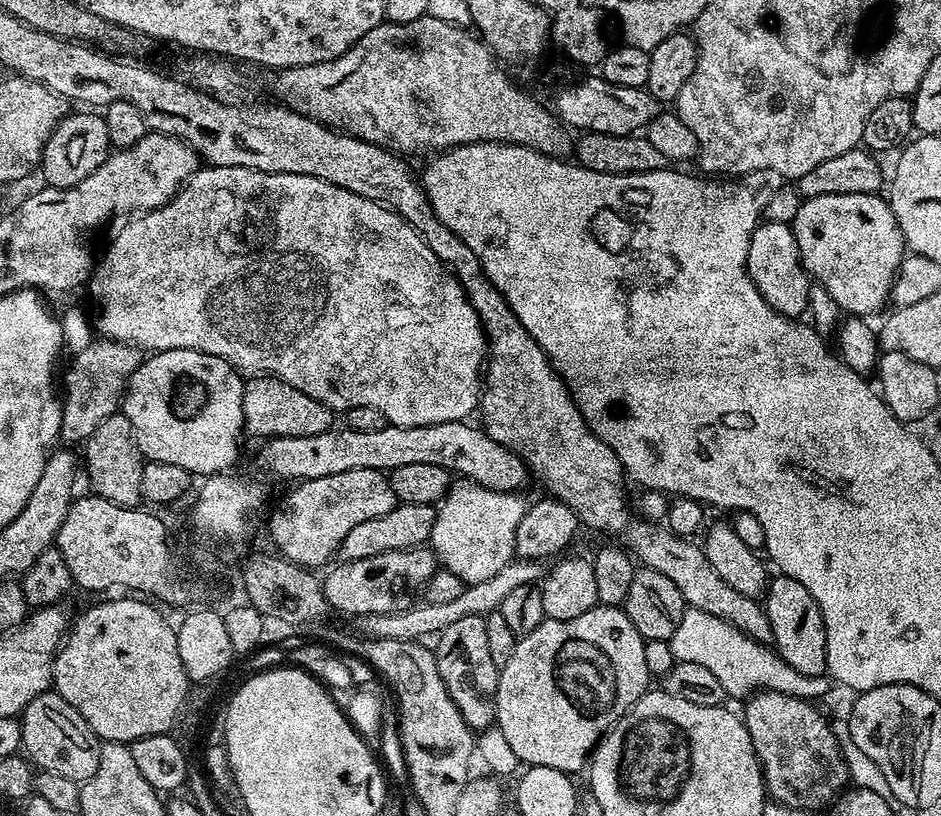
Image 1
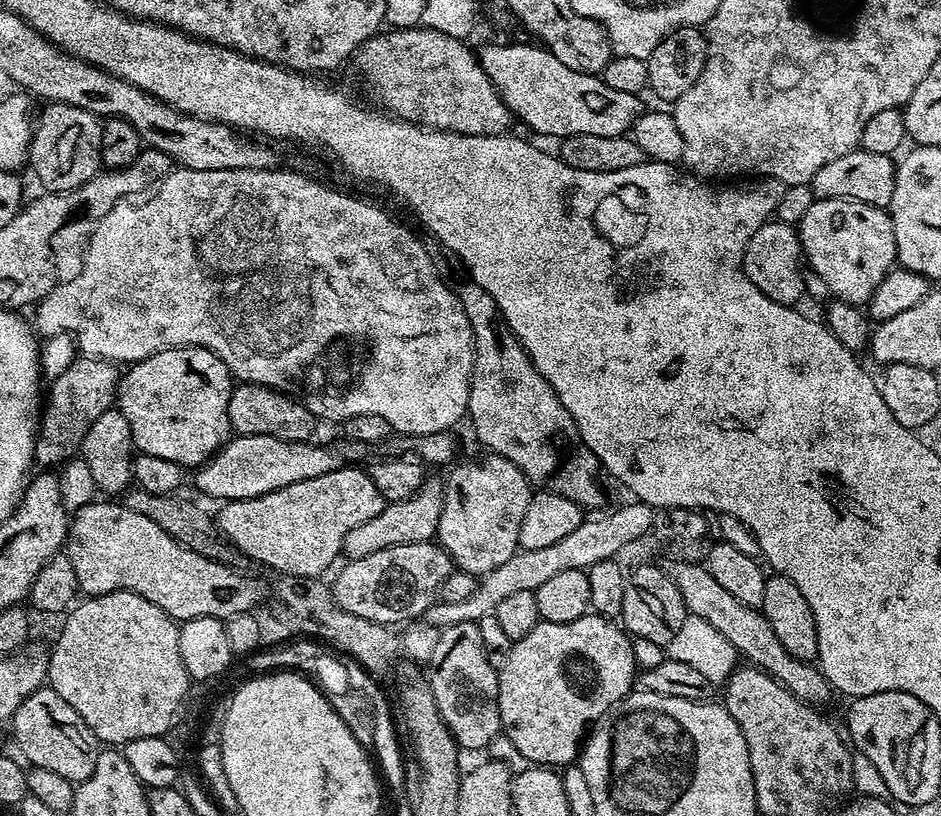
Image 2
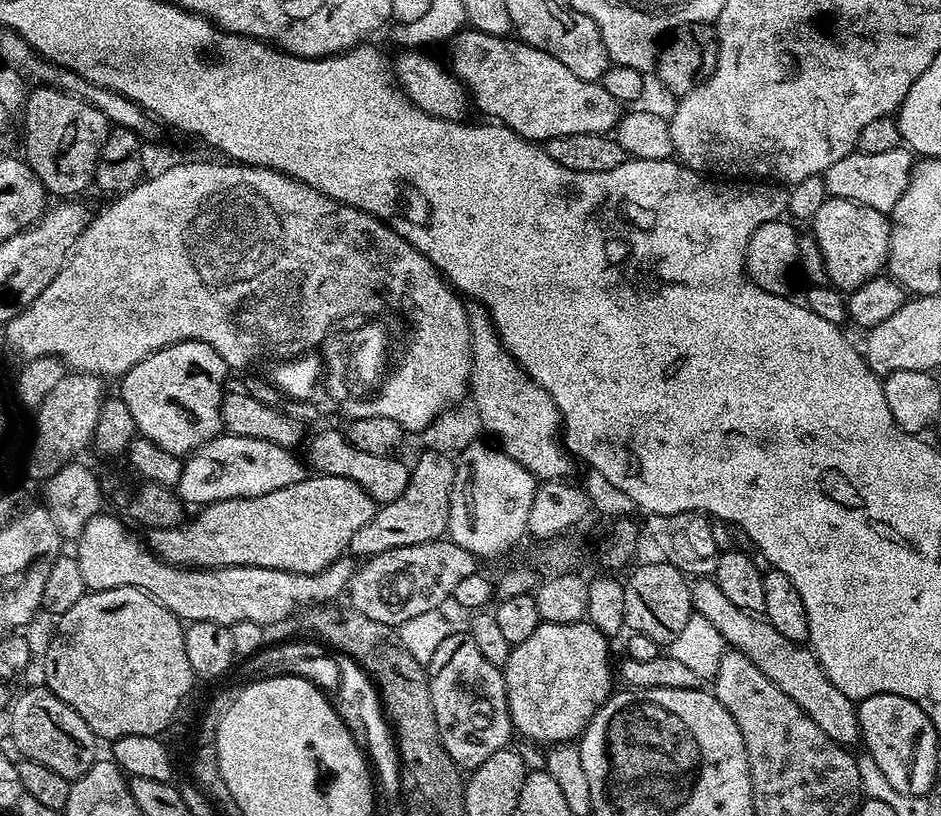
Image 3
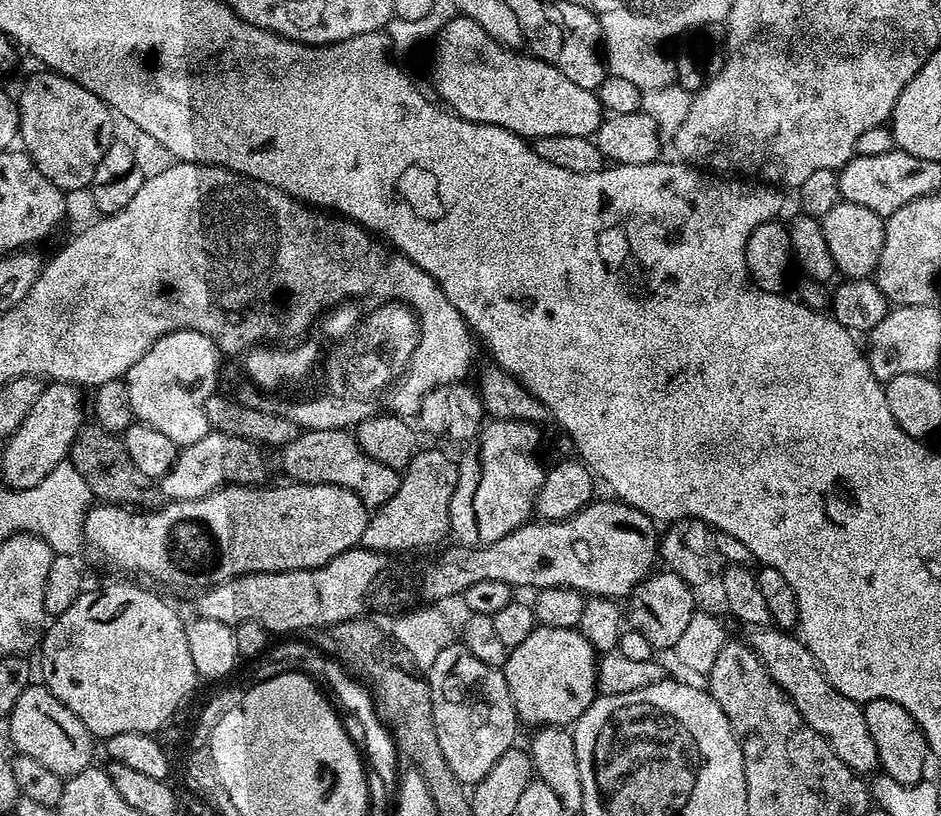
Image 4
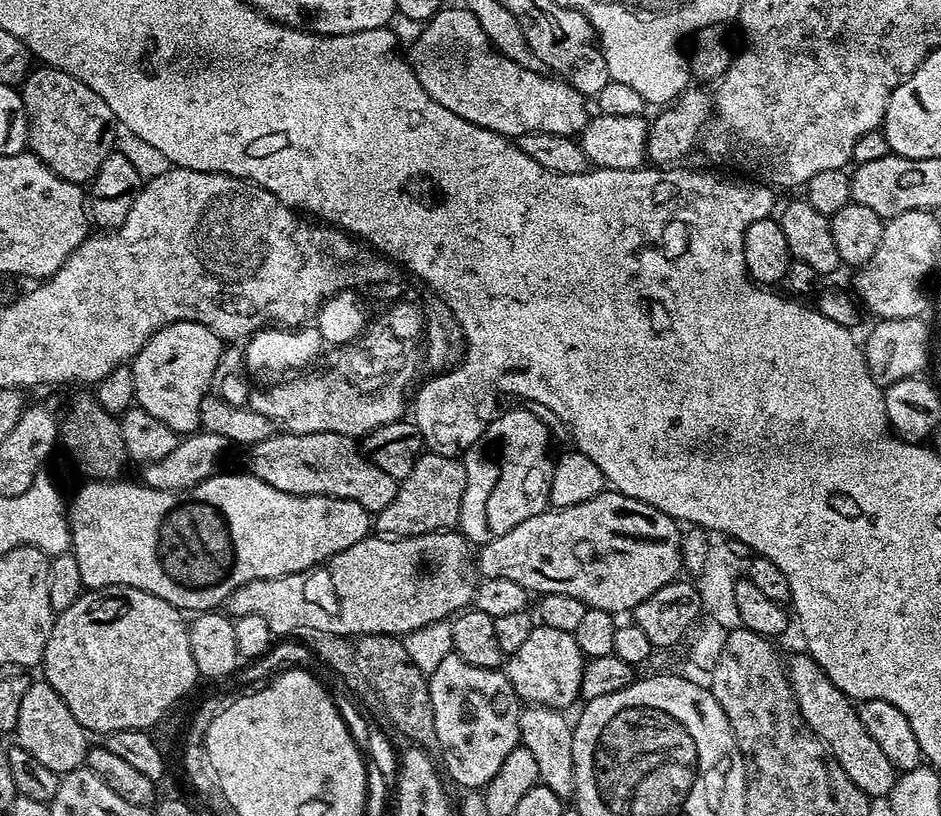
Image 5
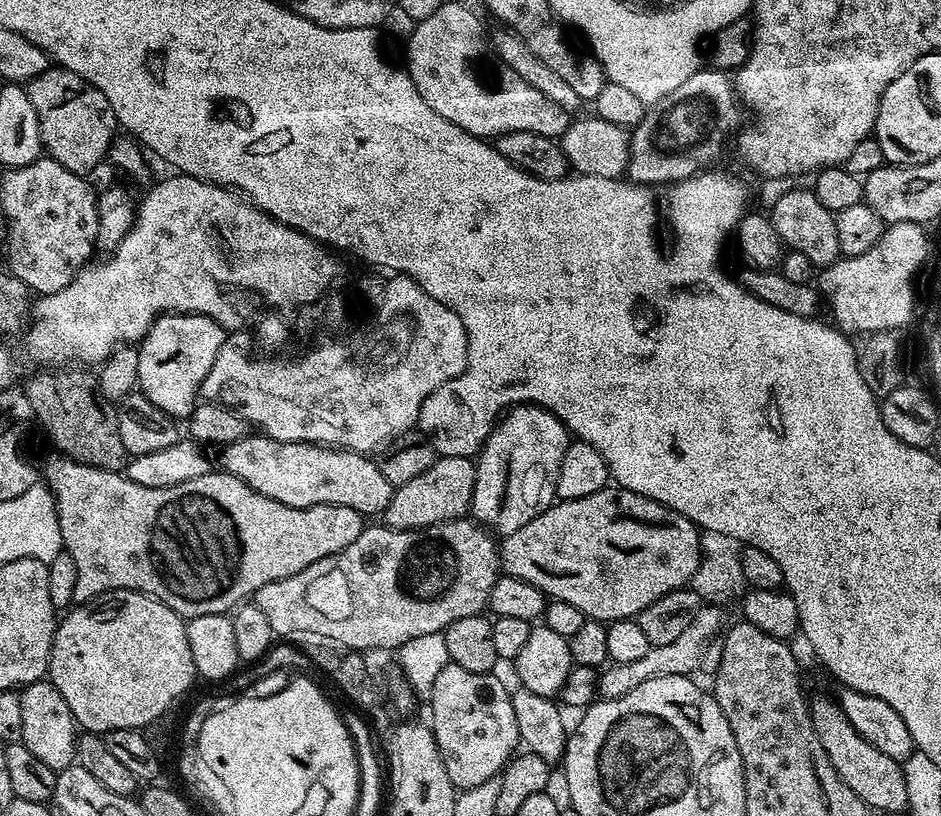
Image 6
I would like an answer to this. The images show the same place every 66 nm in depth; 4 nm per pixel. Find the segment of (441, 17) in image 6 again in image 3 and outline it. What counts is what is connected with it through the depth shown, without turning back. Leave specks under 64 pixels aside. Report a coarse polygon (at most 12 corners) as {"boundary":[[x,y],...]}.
{"boundary":[[474,27],[451,71],[525,140],[608,134],[622,105],[546,50]]}

